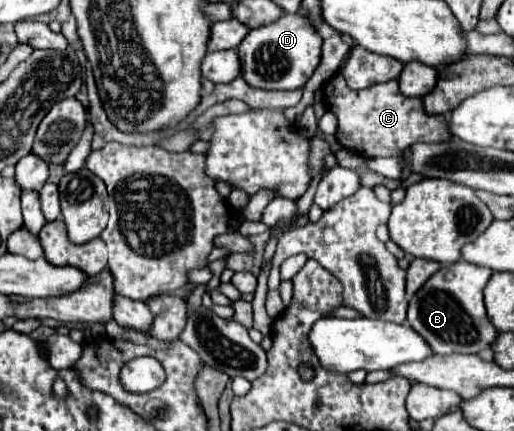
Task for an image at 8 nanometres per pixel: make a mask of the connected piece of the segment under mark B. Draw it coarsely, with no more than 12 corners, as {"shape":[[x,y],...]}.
{"shape":[[446,264],[408,304],[436,354],[478,354],[498,330],[492,270]]}

